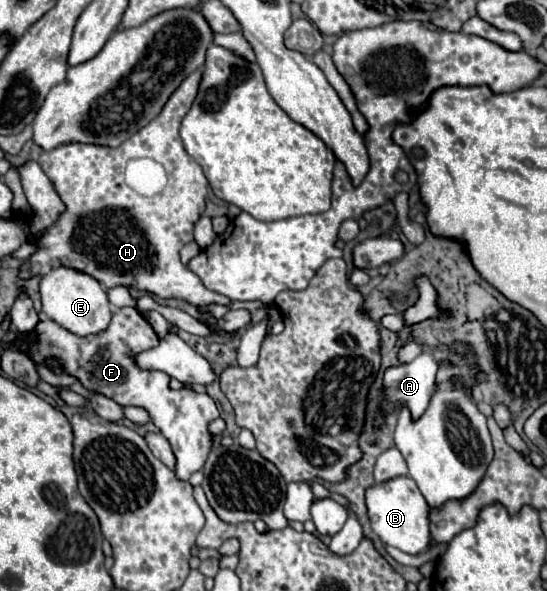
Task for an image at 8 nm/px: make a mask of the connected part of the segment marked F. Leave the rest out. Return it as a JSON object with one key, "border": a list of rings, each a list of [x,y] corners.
{"border":[[[121,307],[115,311],[111,325],[91,337],[77,337],[53,321],[41,321],[37,325],[37,339],[29,343],[31,359],[43,363],[45,357],[57,357],[65,373],[75,375],[89,391],[107,395],[119,405],[145,407],[153,423],[161,429],[163,437],[171,443],[175,455],[175,477],[187,481],[191,473],[199,471],[211,451],[213,435],[207,431],[207,423],[219,417],[215,401],[207,393],[195,393],[191,389],[169,389],[169,375],[161,371],[141,371],[135,365],[135,353],[151,349],[159,343],[151,325],[133,307]]]}

